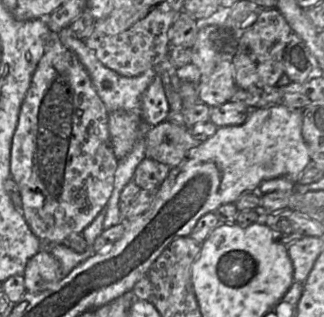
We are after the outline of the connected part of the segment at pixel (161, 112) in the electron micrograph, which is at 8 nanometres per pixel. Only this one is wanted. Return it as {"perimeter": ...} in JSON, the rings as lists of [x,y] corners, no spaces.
{"perimeter":[[[159,74],[154,76],[142,96],[141,119],[142,122],[155,126],[167,120],[169,104]]]}

